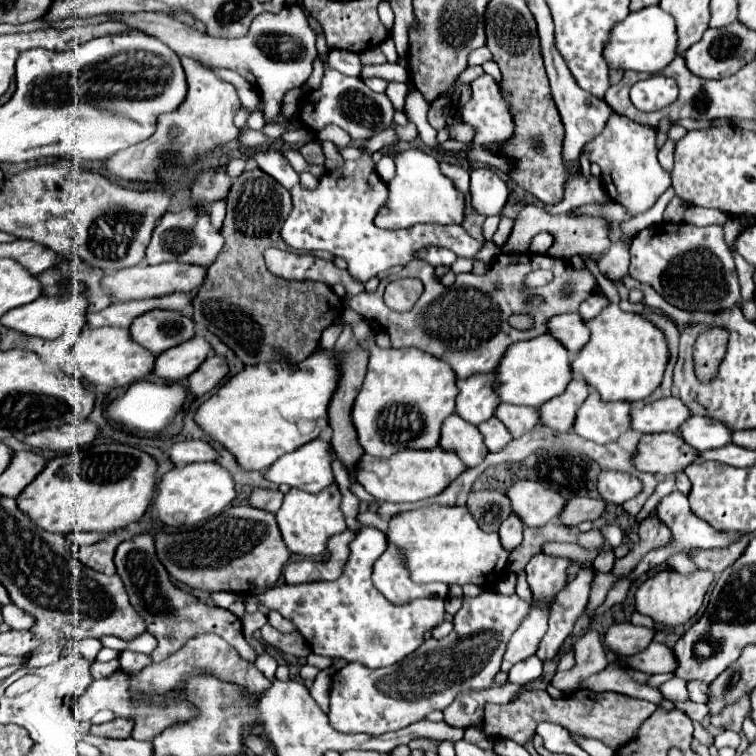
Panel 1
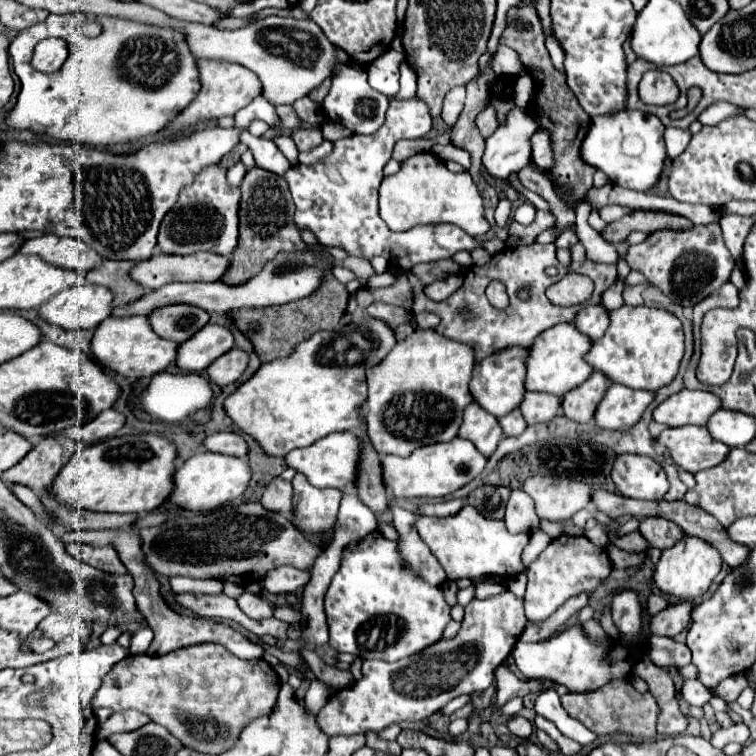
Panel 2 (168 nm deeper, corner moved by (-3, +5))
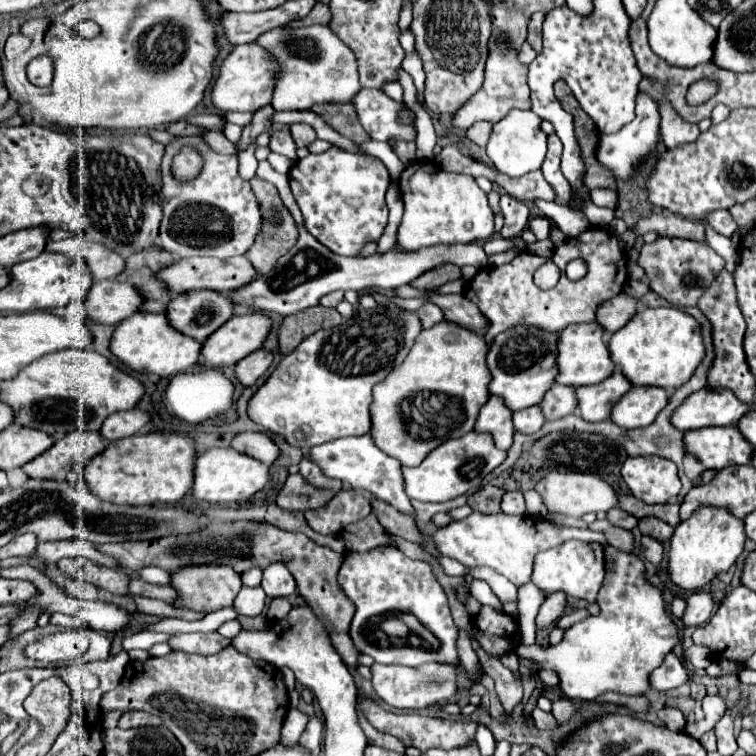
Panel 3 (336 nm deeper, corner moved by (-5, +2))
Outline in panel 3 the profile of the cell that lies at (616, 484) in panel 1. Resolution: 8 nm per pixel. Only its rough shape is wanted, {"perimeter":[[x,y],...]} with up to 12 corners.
{"perimeter":[[627,458],[621,476],[645,504],[681,490],[675,462]]}

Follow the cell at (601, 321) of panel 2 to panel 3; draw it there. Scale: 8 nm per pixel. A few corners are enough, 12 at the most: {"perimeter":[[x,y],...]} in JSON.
{"perimeter":[[621,292],[597,310],[597,322],[617,332],[637,312],[637,298]]}

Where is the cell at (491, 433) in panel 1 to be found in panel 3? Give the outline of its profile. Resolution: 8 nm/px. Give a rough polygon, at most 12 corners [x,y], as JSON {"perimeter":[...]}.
{"perimeter":[[539,406],[515,412],[521,434],[535,434],[545,424]]}

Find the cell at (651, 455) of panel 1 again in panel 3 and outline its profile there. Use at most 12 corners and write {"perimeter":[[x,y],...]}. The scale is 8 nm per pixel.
{"perimeter":[[737,426],[691,430],[685,448],[705,468],[747,464],[755,450]]}

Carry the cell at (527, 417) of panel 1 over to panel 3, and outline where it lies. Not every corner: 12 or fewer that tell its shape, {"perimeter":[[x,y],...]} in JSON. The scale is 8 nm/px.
{"perimeter":[[553,384],[541,402],[545,420],[577,410],[575,386]]}

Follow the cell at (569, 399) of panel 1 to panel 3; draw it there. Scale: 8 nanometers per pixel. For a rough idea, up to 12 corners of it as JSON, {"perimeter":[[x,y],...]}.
{"perimeter":[[621,370],[579,386],[579,414],[587,422],[611,416],[633,384]]}

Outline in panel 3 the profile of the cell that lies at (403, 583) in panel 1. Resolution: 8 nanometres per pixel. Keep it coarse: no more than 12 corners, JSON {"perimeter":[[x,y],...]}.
{"perimeter":[[369,434],[315,446],[327,476],[413,514],[401,462]]}

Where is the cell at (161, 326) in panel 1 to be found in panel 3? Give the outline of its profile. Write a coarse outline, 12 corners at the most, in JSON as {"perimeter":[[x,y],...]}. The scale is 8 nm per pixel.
{"perimeter":[[215,290],[175,296],[167,318],[205,342],[233,316]]}

